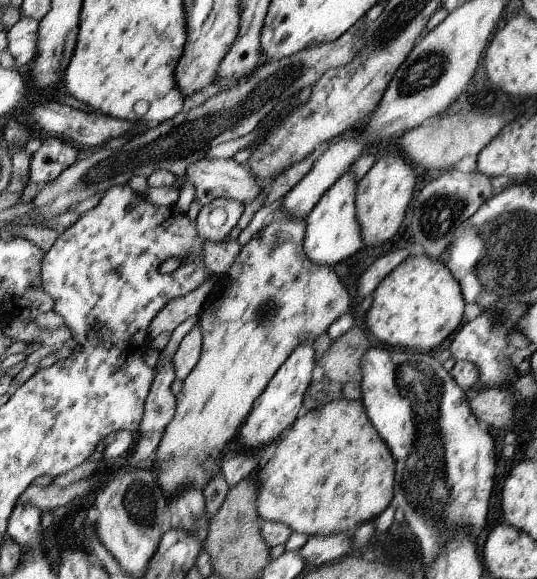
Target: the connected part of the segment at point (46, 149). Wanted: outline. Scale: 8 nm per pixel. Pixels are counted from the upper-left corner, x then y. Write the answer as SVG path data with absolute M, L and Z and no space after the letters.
M58 136L39 142L31 154L29 181L40 187L54 181L76 161L78 151L77 145Z

